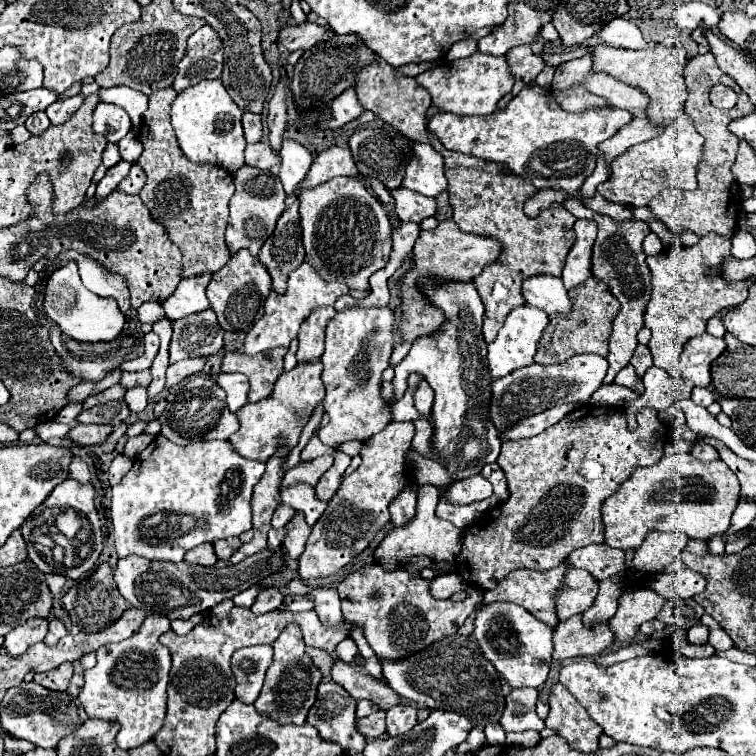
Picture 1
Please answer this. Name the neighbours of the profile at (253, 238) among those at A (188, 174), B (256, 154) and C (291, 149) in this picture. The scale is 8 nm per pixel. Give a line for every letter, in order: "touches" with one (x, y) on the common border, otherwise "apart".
A: touches (228, 216)
B: touches (258, 167)
C: touches (281, 183)

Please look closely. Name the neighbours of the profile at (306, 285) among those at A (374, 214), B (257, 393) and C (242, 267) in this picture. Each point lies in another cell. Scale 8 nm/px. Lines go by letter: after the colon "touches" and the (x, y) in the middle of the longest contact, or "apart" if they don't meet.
A: touches (326, 279)
B: touches (262, 351)
C: touches (262, 311)

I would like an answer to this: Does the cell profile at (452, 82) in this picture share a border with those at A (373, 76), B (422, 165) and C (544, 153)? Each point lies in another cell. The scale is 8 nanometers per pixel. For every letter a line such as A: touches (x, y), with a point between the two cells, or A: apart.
A: touches (424, 88)
B: apart
C: touches (467, 114)

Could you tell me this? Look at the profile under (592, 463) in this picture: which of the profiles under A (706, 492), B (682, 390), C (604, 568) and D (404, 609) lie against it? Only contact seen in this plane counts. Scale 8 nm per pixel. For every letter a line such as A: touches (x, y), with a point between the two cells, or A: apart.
A: touches (617, 488)
B: touches (649, 406)
C: touches (583, 546)
D: touches (475, 586)

